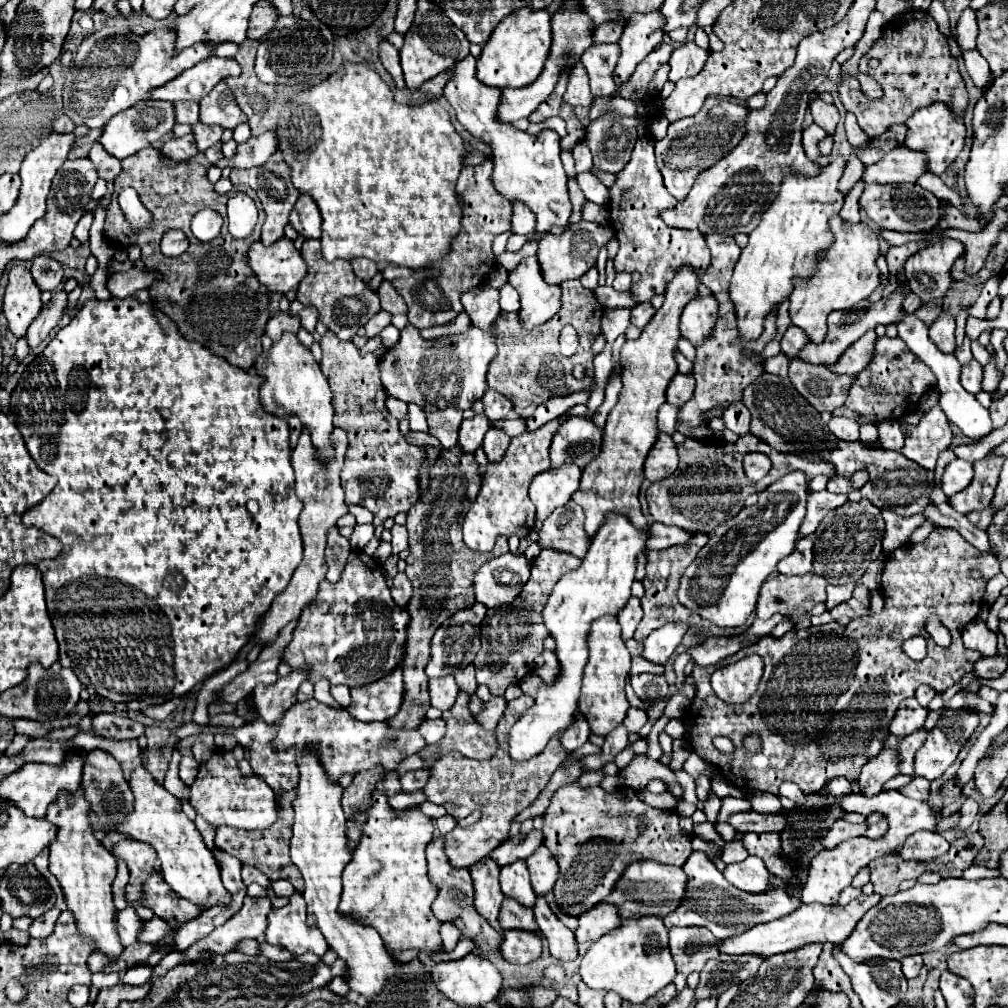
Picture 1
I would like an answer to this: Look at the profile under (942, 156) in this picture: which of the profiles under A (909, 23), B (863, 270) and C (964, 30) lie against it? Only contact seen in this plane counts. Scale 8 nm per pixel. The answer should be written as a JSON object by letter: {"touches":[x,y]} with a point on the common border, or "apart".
{"A":{"touches":[933,103]},"B":"apart","C":"apart"}

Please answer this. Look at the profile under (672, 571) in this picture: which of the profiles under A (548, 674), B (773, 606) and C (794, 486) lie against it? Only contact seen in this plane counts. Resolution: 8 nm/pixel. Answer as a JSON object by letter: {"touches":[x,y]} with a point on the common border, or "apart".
{"A":"apart","B":"apart","C":{"touches":[682,576]}}

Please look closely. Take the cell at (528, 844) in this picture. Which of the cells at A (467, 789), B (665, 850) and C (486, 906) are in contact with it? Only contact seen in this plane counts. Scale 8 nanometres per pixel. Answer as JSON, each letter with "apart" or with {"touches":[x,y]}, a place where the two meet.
{"A":{"touches":[495,848]},"B":{"touches":[542,836]},"C":{"touches":[494,861]}}

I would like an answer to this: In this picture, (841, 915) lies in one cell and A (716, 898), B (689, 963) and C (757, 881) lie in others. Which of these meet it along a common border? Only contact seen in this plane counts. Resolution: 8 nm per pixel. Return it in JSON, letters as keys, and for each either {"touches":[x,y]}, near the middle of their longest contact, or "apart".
{"A":{"touches":[760,923]},"B":{"touches":[716,948]},"C":"apart"}

